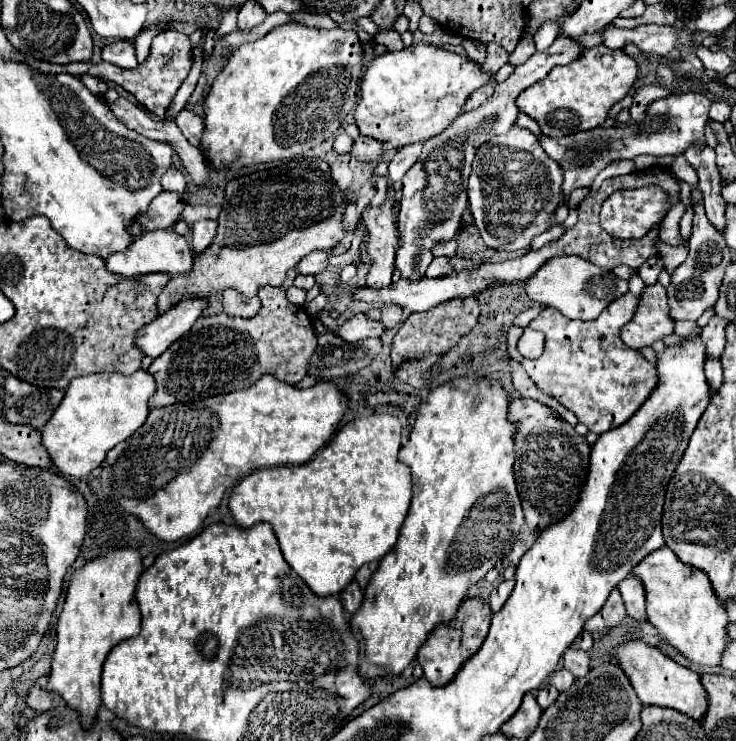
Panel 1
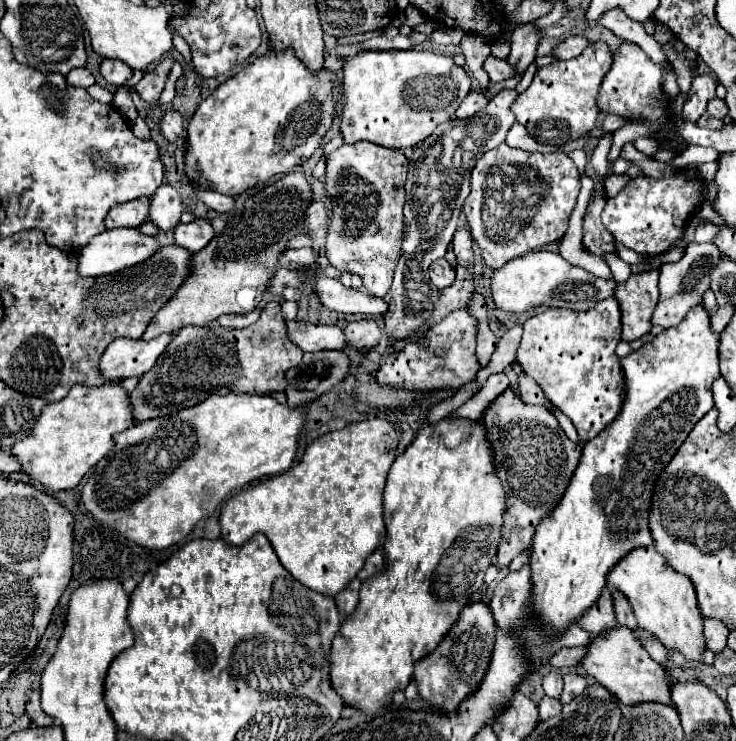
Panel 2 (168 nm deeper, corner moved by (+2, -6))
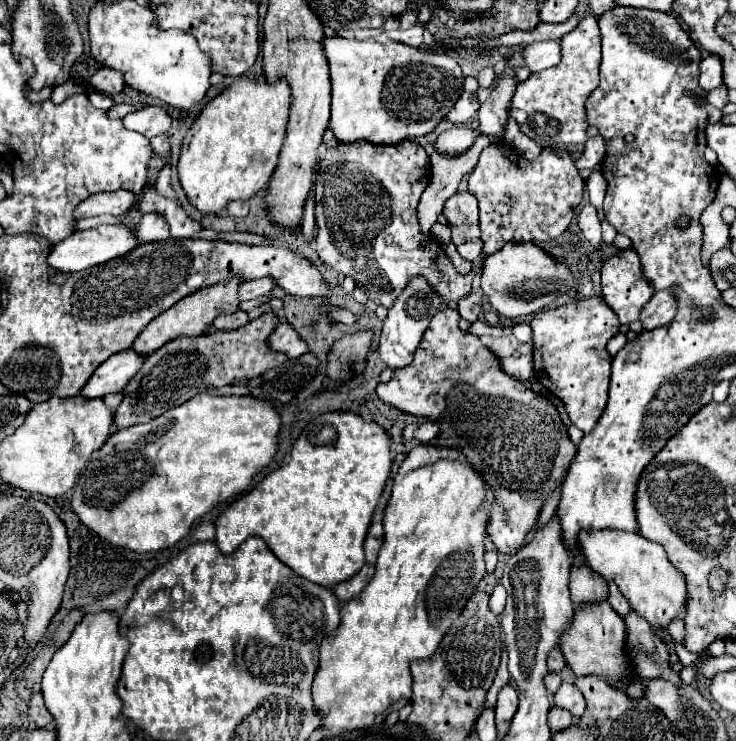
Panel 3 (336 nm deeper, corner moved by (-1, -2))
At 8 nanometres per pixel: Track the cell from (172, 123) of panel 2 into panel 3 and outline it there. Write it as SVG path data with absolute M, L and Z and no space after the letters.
M143 107L123 117L123 125L145 137L155 137L171 129L171 115L163 107Z

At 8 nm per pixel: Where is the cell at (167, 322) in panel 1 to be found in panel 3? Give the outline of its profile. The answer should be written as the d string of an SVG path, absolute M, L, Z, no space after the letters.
M125 349L115 355L111 355L103 365L93 373L93 377L87 381L85 389L81 389L81 395L85 397L103 397L113 391L121 391L133 375L143 367L145 355L137 353L135 349Z

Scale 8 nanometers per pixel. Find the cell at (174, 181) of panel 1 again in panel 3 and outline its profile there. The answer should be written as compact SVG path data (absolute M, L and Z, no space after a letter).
M147 213L147 215L143 215L141 223L137 223L133 227L133 231L137 231L137 239L141 243L161 241L161 239L169 237L169 223L165 221L165 217L161 213Z

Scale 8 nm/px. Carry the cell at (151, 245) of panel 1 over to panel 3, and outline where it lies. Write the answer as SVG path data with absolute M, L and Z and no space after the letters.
M101 225L97 229L77 231L77 233L73 233L73 237L67 237L65 241L61 241L61 245L53 245L51 255L49 255L49 265L59 269L59 271L83 271L83 269L101 265L109 259L123 257L129 251L133 251L135 247L139 247L139 241L137 241L137 235L129 227L125 227L125 225Z

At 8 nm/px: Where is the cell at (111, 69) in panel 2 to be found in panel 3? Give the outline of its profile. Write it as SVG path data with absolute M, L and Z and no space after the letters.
M101 67L91 79L87 79L87 83L91 83L91 87L95 87L97 91L105 91L107 95L115 95L125 87L123 75L109 67Z

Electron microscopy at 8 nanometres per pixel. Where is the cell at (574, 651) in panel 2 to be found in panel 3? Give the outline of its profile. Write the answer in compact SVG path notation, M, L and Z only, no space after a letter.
M553 649L551 653L549 653L549 671L553 671L553 673L559 673L567 663L565 663L565 657L563 657L563 653L561 653L561 649Z

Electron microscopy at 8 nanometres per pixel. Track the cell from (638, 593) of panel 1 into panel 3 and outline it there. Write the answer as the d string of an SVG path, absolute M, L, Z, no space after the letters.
M609 583L609 605L621 615L621 617L625 617L625 615L629 615L629 611L631 611L631 607L629 607L629 603L627 603L627 599L623 597L623 593L617 589L617 585L615 583Z

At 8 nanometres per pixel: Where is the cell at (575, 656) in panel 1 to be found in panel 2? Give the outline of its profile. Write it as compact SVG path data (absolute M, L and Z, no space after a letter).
M566 673L564 675L564 691L560 697L560 703L570 703L576 695L580 695L586 689L586 679L582 675L574 675L574 673Z

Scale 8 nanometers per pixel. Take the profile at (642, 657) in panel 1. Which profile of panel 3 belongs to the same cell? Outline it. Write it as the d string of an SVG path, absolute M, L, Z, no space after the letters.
M607 601L601 605L575 607L573 625L569 627L569 633L561 637L559 649L565 653L565 661L577 677L597 675L609 683L619 683L619 685L629 685L635 681L631 657L627 651L625 621L623 617L617 617L617 613L613 613Z

